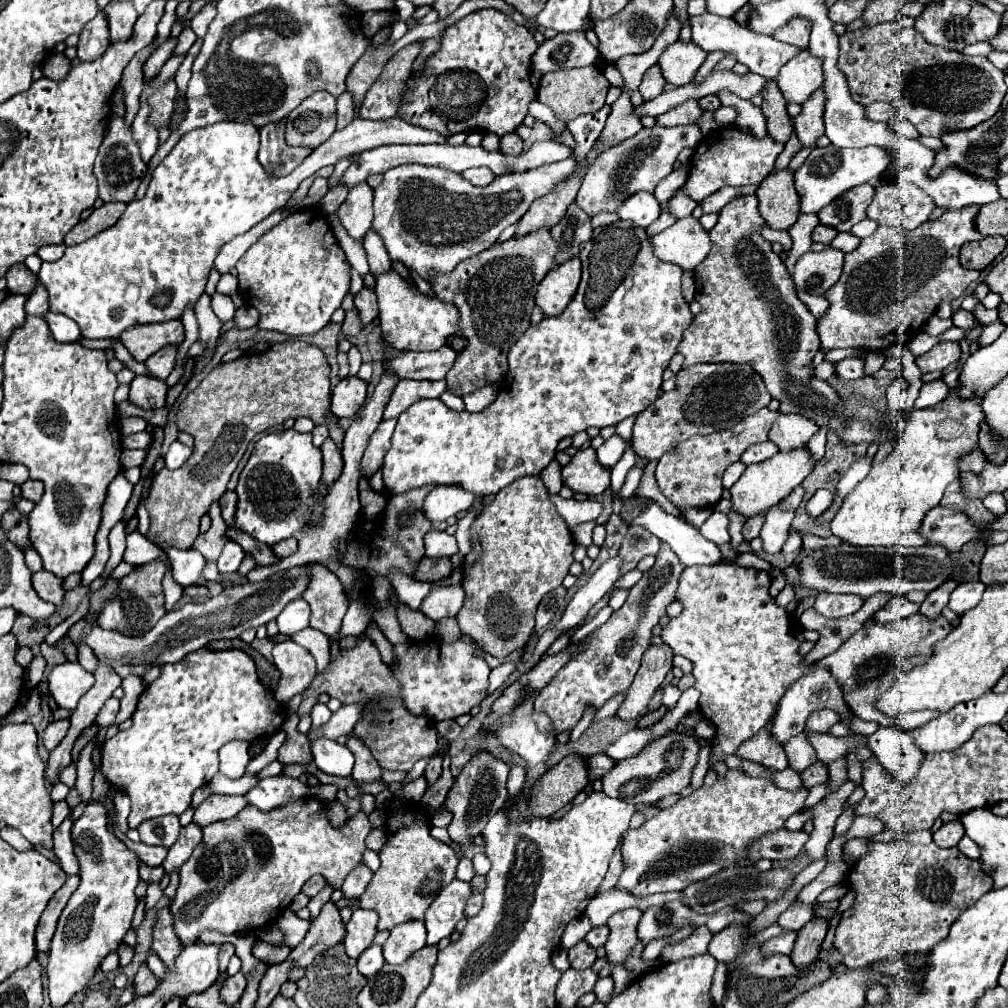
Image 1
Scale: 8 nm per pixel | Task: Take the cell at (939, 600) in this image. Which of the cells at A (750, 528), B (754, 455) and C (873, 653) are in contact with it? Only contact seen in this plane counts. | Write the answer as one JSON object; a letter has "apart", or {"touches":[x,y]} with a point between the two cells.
{"A":"apart","B":"apart","C":{"touches":[927,616]}}

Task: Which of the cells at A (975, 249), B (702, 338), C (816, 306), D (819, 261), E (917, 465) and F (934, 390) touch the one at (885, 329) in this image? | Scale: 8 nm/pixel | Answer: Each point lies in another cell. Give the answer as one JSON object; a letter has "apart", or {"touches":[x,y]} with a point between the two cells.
{"A":{"touches":[959,255]},"B":{"touches":[817,333]},"C":{"touches":[826,309]},"D":{"touches":[840,275]},"E":{"touches":[893,344]},"F":"apart"}

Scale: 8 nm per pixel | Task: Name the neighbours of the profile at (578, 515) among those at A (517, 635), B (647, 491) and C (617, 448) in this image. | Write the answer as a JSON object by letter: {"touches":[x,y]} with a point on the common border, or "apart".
{"A":{"touches":[558,512]},"B":"apart","C":"apart"}

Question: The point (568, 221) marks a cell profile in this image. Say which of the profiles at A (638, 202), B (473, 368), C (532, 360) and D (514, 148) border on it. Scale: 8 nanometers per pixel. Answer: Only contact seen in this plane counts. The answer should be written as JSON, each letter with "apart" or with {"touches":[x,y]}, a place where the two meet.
{"A":"apart","B":{"touches":[556,246]},"C":{"touches":[585,241]},"D":"apart"}

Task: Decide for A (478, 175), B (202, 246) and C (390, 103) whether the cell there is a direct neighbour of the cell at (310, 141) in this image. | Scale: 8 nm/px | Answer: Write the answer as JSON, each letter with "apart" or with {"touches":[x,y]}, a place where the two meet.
{"A":"apart","B":{"touches":[324,141]},"C":"apart"}

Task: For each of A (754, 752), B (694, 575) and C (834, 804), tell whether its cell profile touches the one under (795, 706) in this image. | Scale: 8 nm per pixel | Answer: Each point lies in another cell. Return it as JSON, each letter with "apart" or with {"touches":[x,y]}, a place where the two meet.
{"A":{"touches":[772,733]},"B":{"touches":[789,687]},"C":"apart"}

